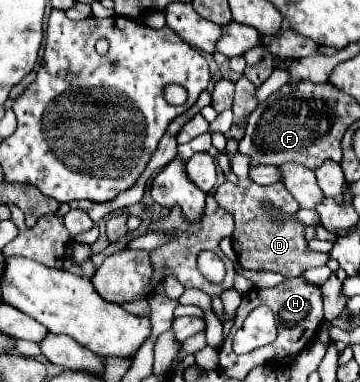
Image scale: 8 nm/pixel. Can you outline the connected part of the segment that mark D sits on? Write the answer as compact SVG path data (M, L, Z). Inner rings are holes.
M236 153L232 159L232 171L238 175L238 185L224 182L216 189L218 203L228 209L236 219L236 229L232 235L232 245L238 255L238 261L242 269L270 269L278 271L284 277L298 277L302 271L318 265L328 263L326 253L316 253L308 247L308 241L302 235L302 221L296 219L298 203L292 199L292 195L286 191L282 183L272 183L266 187L260 187L248 179L248 167L250 157ZM266 205L272 207L272 211L280 213L280 219L274 219L272 213L266 209Z

